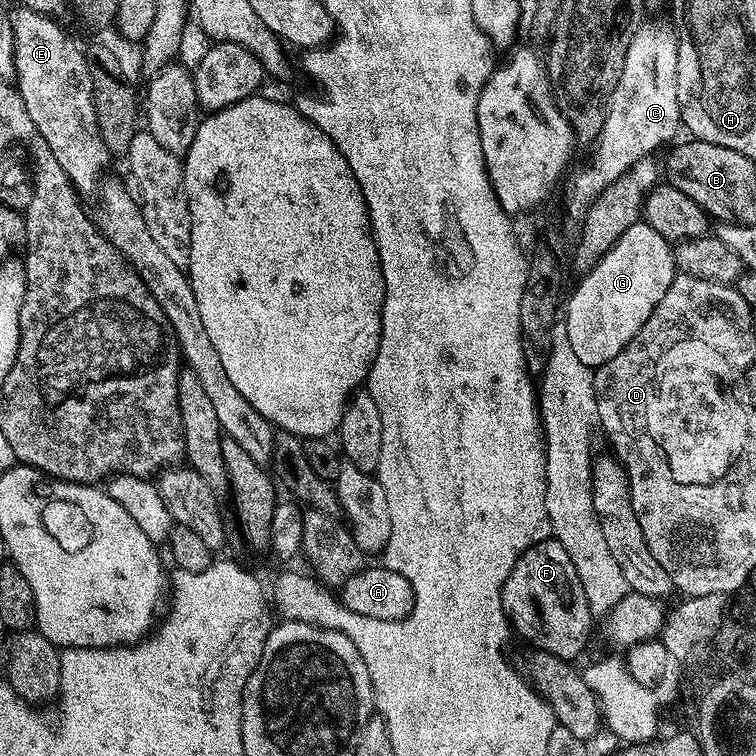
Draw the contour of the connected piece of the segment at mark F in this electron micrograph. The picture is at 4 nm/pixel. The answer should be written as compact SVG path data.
M549 538L530 546L516 560L510 570L510 578L506 578L500 589L502 606L508 615L511 631L516 632L524 640L529 640L535 651L545 652L559 660L575 661L575 656L584 652L588 644L588 635L592 632L594 617L586 602L586 594L582 590L582 582L578 578L578 570L574 570L574 562L570 562L570 554L562 550L562 546L554 538Z

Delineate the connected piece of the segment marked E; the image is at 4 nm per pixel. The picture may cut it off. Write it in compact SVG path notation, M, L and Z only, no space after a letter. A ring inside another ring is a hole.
M23 6L17 8L17 12L15 9L11 13L16 67L14 83L20 91L22 102L26 102L30 122L34 122L37 136L46 142L50 154L54 154L58 166L62 166L77 193L95 193L105 179L104 167L110 161L110 153L98 130L96 103L92 97L85 49L79 48L56 25L59 23L53 17Z

